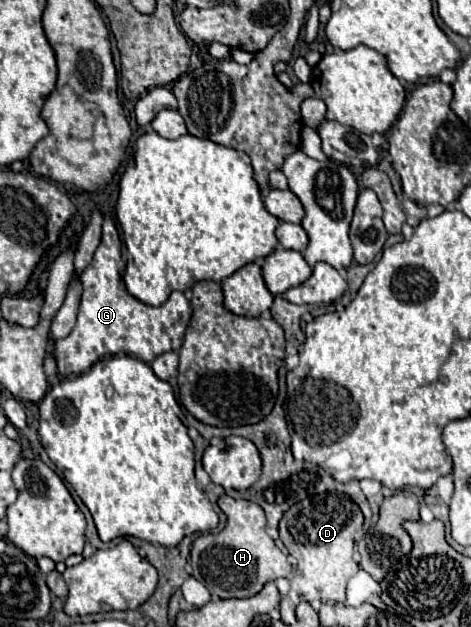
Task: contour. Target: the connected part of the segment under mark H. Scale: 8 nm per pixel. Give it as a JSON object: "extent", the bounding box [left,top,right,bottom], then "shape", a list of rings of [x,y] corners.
{"extent":[190,495,306,604],"shape":[[[222,495],[218,499],[218,505],[226,513],[228,523],[218,535],[202,535],[192,543],[192,553],[190,553],[192,577],[196,577],[198,581],[204,581],[206,589],[220,599],[252,597],[268,581],[273,581],[281,595],[280,603],[282,603],[282,597],[286,595],[298,597],[298,604],[306,601],[292,587],[294,573],[286,555],[276,546],[274,539],[266,533],[264,509],[252,501],[234,499],[228,495]]]}

